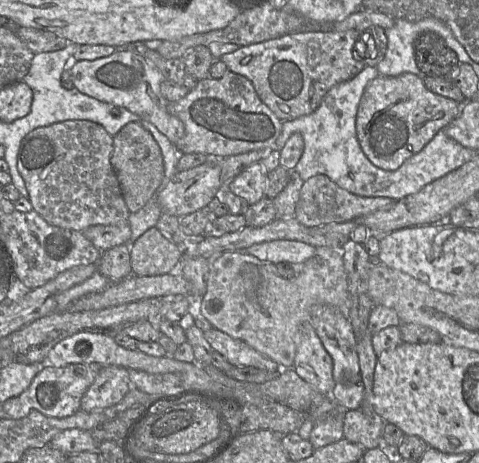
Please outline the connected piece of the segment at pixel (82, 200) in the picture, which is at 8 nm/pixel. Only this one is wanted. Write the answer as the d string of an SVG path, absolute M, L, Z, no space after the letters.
M68 120L29 132L21 141L17 166L29 201L47 223L82 232L94 225L128 223L128 210L111 165L113 137L100 124Z

